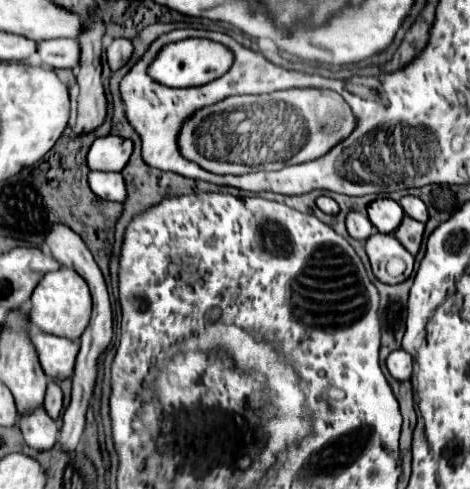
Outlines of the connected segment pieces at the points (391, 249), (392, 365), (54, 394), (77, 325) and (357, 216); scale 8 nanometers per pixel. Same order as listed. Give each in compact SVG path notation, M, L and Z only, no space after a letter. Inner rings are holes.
M375 232L367 244L365 244L365 250L367 250L367 256L369 256L369 262L371 262L371 268L373 268L373 274L385 282L385 284L399 284L403 280L407 280L413 272L413 256L407 252L407 248L403 248L403 244L399 244L399 240L395 240L393 234L381 234L381 232ZM391 258L403 258L405 264L407 264L407 270L401 274L401 276L389 276L387 274L387 262Z
M395 350L387 358L387 368L393 378L397 380L409 380L411 378L411 368L413 368L413 358L405 350Z
M53 380L49 382L43 408L45 408L45 412L47 412L55 422L59 420L59 414L61 414L61 408L63 408L63 392L61 392L61 388L59 388Z
M61 266L57 272L47 272L31 294L29 322L33 324L33 328L45 334L79 340L79 336L87 328L89 316L91 316L91 294L87 282L71 268Z
M349 212L347 214L347 232L357 240L367 240L373 234L373 224L365 214Z

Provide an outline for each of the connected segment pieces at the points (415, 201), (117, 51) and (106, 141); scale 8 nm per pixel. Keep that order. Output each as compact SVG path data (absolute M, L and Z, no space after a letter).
M403 196L403 198L399 200L399 204L401 204L401 208L405 210L407 216L411 216L411 218L423 222L423 224L427 222L429 214L427 214L427 206L423 204L421 198L417 198L417 196Z
M117 38L117 40L113 40L113 42L107 46L105 52L107 52L109 68L111 68L111 70L117 70L117 68L121 68L121 66L127 62L127 58L131 56L133 44L131 44L131 40Z
M103 136L97 138L89 152L87 152L87 164L91 170L103 170L103 172L121 172L131 156L131 140L125 140L121 136Z

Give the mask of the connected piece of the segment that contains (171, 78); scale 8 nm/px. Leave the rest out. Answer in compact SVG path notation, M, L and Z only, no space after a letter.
M189 38L179 40L173 44L167 44L161 48L155 56L155 60L149 64L147 74L165 86L171 88L185 88L185 86L203 86L227 72L227 68L233 64L233 54L213 40L201 40L201 38Z

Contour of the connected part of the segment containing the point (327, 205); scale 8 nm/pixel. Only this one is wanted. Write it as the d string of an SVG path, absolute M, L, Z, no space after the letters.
M319 196L317 198L317 206L325 214L337 214L339 212L339 204L333 198L329 198L329 196Z

